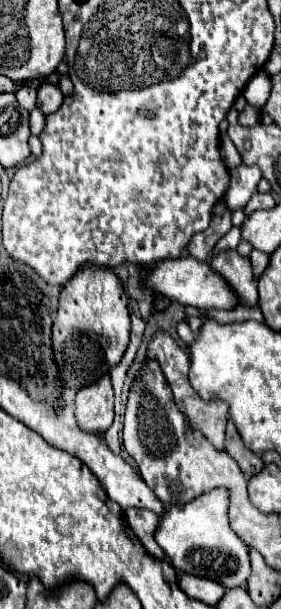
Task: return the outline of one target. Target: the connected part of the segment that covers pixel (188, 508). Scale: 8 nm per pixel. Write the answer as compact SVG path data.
M216 488L192 502L174 504L162 514L160 530L156 532L158 546L168 554L174 568L186 574L202 576L222 584L224 588L246 586L250 576L250 556L242 552L242 542L228 522L228 490Z

